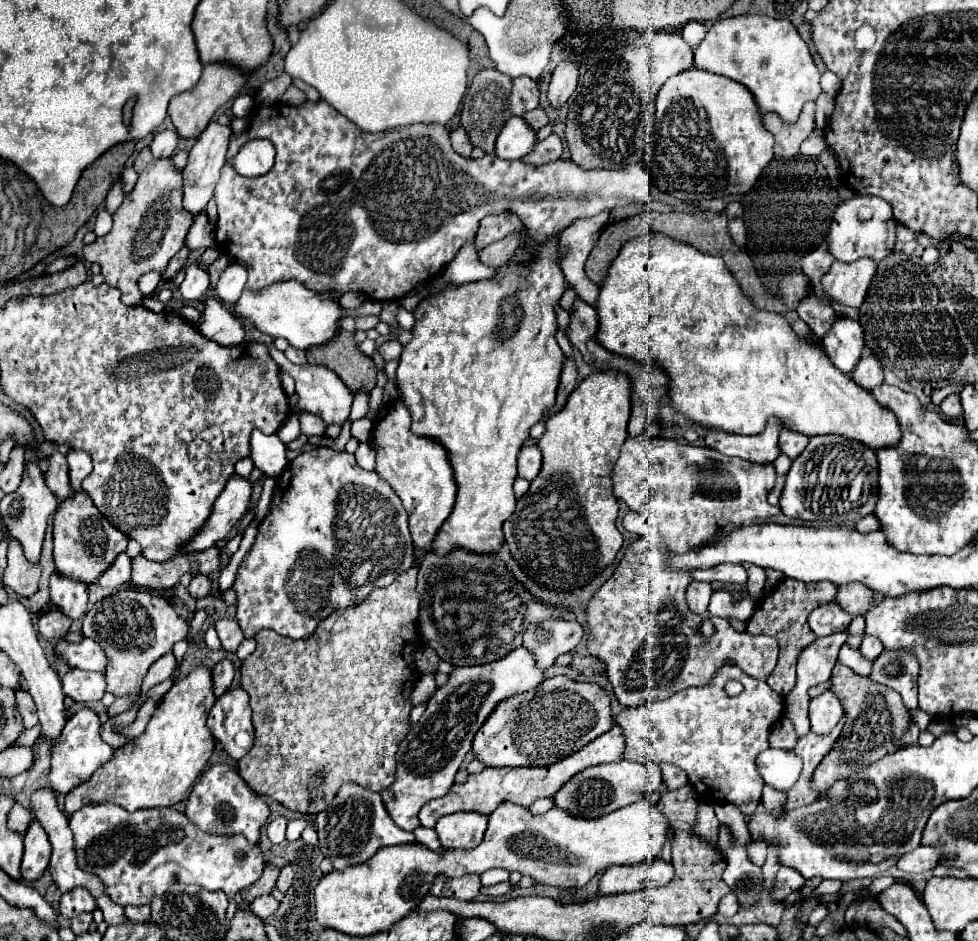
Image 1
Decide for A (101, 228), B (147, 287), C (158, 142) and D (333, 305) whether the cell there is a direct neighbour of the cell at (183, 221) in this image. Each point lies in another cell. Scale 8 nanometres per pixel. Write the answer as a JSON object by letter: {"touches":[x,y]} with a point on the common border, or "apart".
{"A":{"touches":[110,228]},"B":{"touches":[144,274]},"C":{"touches":[157,157]},"D":"apart"}

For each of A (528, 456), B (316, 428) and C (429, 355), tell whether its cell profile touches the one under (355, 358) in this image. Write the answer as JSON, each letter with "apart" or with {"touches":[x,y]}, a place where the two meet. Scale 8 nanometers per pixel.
{"A":"apart","B":"apart","C":"apart"}

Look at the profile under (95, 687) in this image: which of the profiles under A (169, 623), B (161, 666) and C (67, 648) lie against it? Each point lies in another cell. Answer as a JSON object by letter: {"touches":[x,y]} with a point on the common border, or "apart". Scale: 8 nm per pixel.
{"A":{"touches":[105,681]},"B":"apart","C":{"touches":[87,670]}}

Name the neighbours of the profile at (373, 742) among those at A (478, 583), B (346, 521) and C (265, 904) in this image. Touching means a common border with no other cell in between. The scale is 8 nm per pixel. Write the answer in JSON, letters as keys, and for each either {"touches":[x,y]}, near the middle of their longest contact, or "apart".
{"A":{"touches":[419,607]},"B":{"touches":[332,613]},"C":"apart"}

